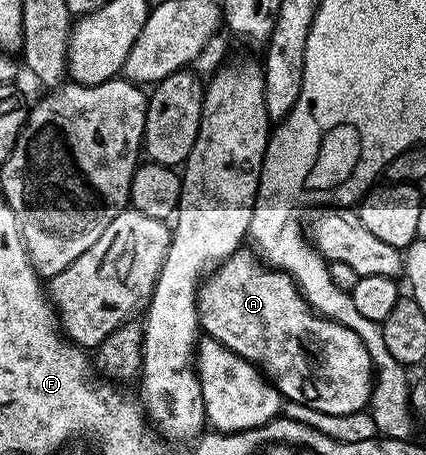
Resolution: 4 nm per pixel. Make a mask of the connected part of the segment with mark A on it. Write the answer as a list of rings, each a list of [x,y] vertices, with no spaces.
[[[238,250],[228,256],[210,276],[201,281],[201,287],[197,289],[197,313],[202,333],[257,365],[264,372],[265,379],[277,385],[285,400],[323,410],[323,414],[346,416],[366,411],[373,393],[375,369],[359,334],[313,311],[285,272],[263,266],[252,251],[245,251]]]

